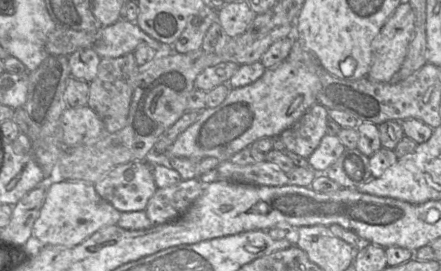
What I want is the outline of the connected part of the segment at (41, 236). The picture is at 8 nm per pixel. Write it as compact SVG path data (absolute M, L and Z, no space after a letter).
M63 180L48 185L45 201L33 225L32 234L45 245L73 247L99 229L117 224L120 214L121 212L98 195L94 183Z

